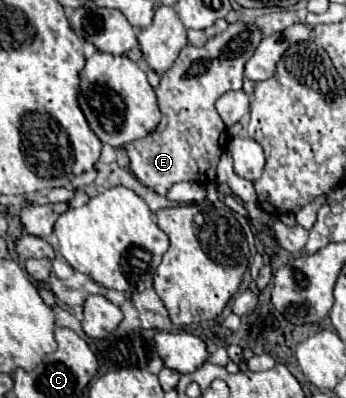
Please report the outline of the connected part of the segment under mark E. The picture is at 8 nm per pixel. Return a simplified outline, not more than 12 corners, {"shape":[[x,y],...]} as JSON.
{"shape":[[234,22],[182,48],[156,88],[162,122],[126,146],[166,194],[216,180],[228,132],[214,108],[242,88],[262,32]]}

